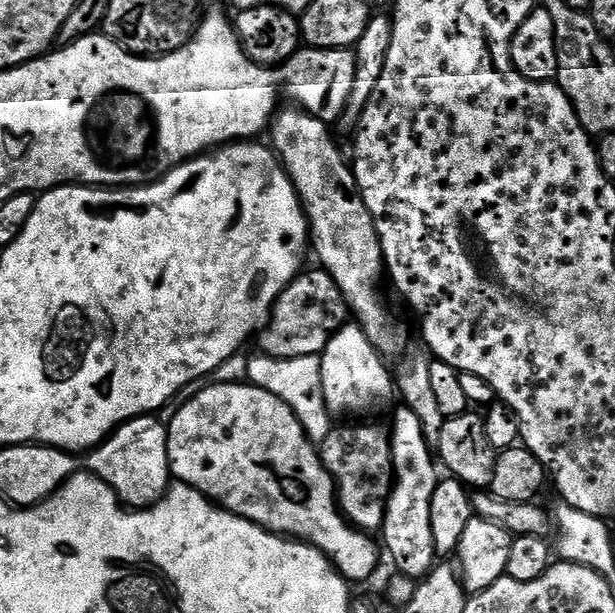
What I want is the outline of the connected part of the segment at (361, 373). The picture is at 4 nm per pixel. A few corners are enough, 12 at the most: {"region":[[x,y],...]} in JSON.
{"region":[[356,322],[321,353],[334,417],[369,418],[395,400],[395,380]]}

